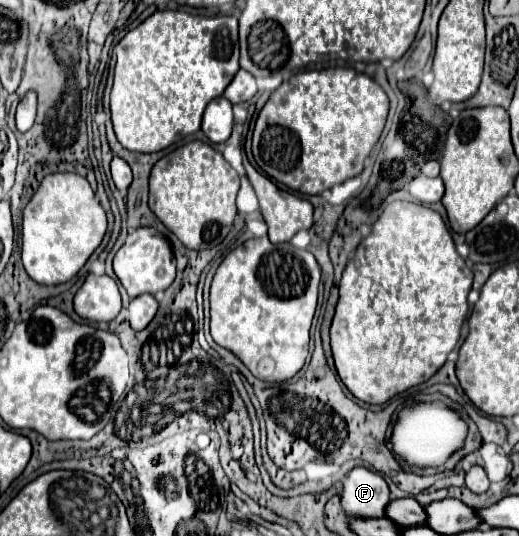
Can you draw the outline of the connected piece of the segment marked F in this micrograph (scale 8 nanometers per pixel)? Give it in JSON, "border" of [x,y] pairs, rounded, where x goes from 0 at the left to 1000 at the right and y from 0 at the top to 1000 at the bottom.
{"border":[[[684,869],[661,896],[657,948],[672,963],[738,966],[750,933],[750,910],[738,888],[703,869]]]}

